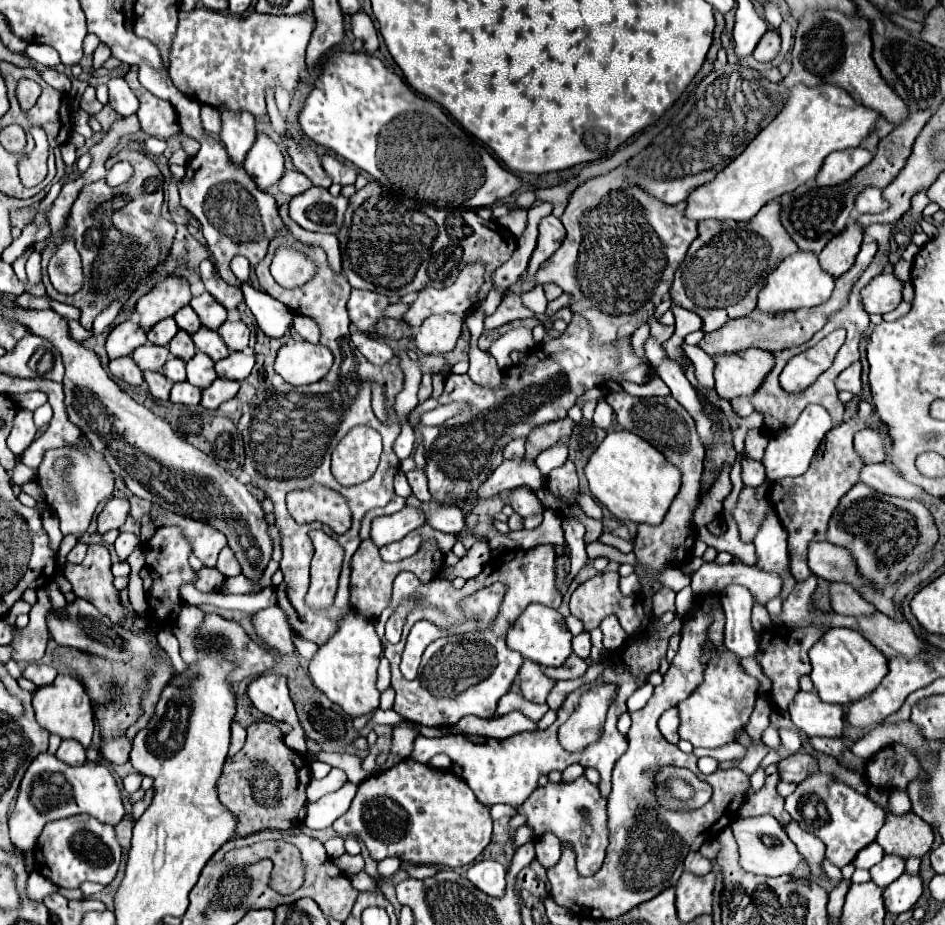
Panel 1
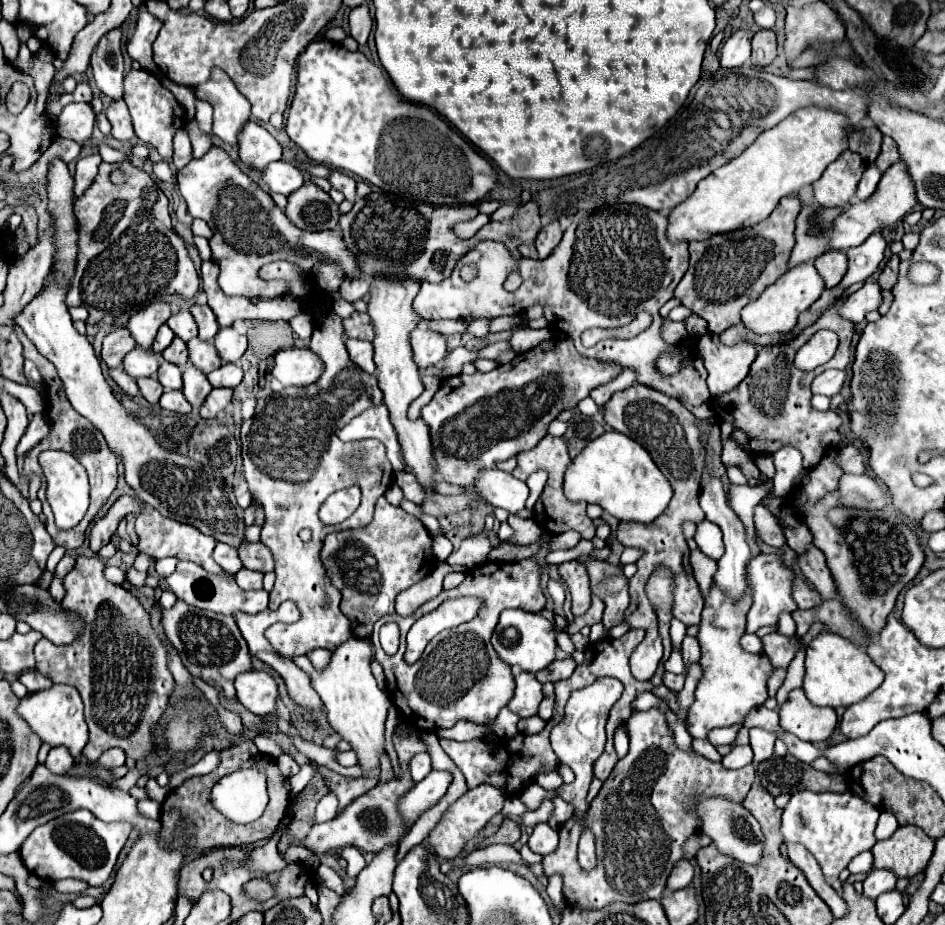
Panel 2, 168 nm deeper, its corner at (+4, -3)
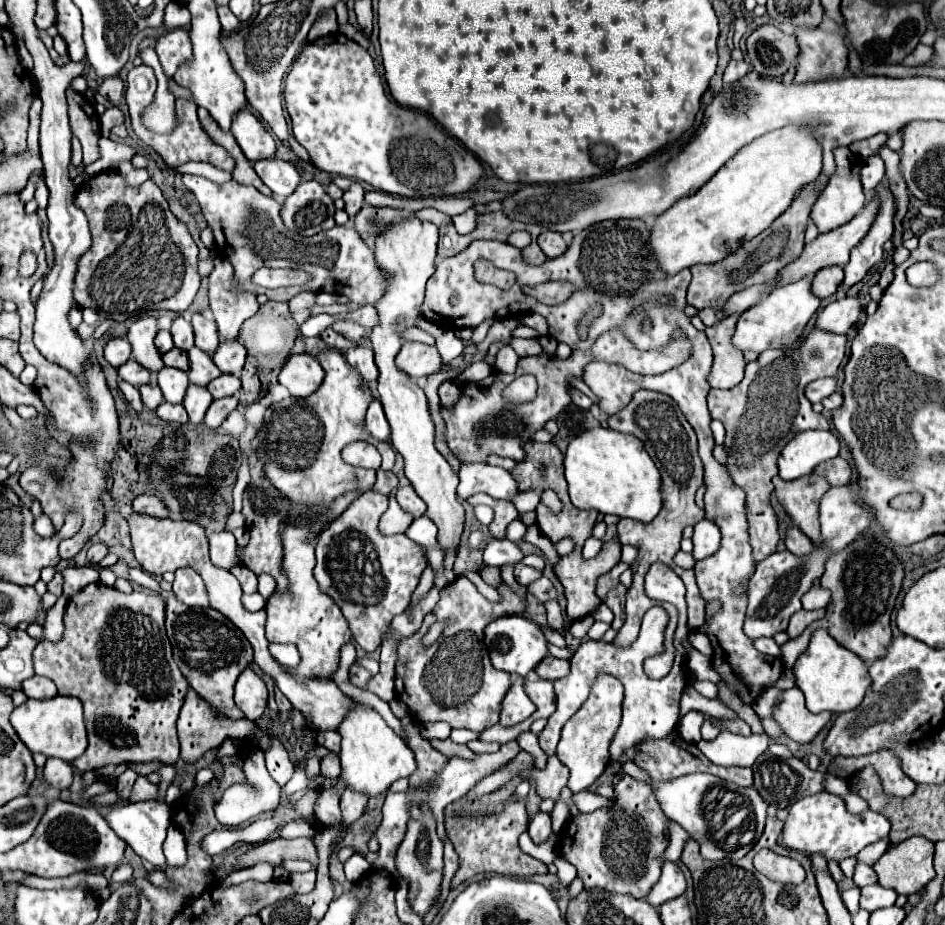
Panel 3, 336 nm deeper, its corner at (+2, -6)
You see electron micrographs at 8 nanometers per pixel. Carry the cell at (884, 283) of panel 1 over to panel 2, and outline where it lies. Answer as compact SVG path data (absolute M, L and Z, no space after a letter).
M866 282L860 290L850 294L846 302L840 306L840 316L858 324L864 316L880 306L880 286L878 282Z

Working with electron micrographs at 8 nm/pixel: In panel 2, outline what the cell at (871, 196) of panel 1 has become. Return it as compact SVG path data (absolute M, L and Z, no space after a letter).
M874 162L866 166L864 176L862 176L860 184L858 184L858 192L856 192L856 194L858 194L858 200L866 200L868 196L874 194L876 186L878 186L878 182L880 182L880 176L882 176L882 172L876 168Z

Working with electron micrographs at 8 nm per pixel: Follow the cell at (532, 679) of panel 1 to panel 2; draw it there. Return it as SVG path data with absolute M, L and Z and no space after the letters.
M520 672L516 676L516 690L512 700L508 702L508 708L520 718L528 718L538 712L540 702L542 702L542 684L536 680L534 674Z

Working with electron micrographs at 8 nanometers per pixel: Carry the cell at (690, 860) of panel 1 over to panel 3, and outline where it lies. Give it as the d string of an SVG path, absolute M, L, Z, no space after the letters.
M666 861L662 865L660 881L652 887L652 891L650 891L650 895L646 899L648 899L650 905L660 907L662 903L666 903L670 899L680 897L684 891L686 891L686 879L684 879L682 869L676 863Z

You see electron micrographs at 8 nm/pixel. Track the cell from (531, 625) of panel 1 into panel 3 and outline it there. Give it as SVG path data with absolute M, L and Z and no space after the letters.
M508 615L508 617L500 617L500 619L492 621L486 627L484 643L490 651L490 659L496 669L502 669L508 673L518 673L522 677L526 677L530 671L534 671L538 667L538 663L542 663L542 659L546 659L546 655L548 655L548 641L542 635L540 625L524 615Z

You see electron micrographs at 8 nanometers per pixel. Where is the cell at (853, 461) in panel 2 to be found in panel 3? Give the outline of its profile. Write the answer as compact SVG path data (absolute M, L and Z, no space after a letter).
M834 457L834 459L828 459L824 463L820 463L816 469L814 469L818 475L826 477L830 481L830 485L848 485L852 481L852 467L850 463L844 459L844 457Z

